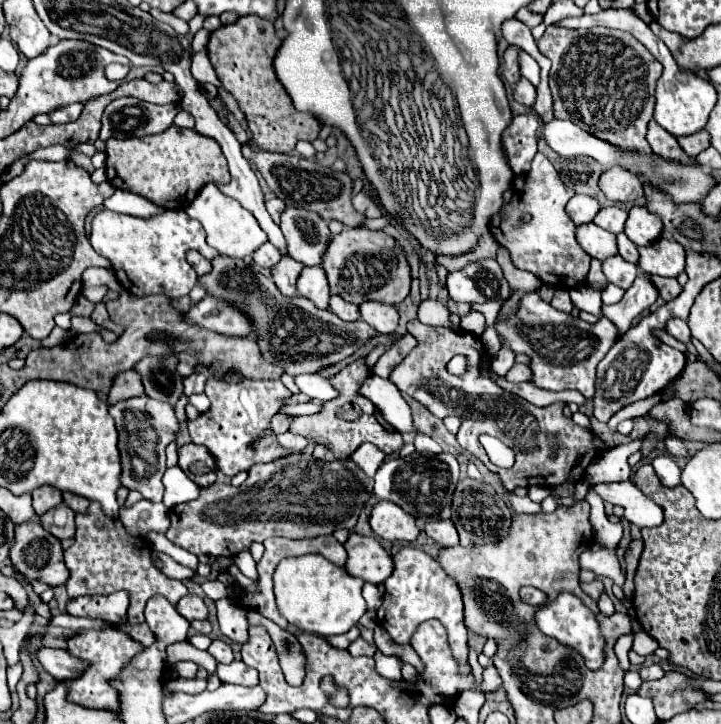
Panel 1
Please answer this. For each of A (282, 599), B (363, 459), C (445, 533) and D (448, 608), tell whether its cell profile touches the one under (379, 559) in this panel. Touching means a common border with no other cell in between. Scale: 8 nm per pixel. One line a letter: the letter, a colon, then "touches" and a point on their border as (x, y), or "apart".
A: touches (352, 575)
B: apart
C: apart
D: touches (392, 570)

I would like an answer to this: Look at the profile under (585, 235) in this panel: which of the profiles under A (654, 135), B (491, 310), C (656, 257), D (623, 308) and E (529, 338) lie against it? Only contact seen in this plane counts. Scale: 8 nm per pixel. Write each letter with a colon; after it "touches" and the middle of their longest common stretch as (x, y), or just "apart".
A: apart
B: apart
C: apart
D: apart
E: apart

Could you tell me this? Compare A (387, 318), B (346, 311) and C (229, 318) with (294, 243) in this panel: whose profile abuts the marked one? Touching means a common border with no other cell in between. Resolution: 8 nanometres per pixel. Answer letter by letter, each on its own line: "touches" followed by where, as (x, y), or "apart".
A: apart
B: apart
C: apart

